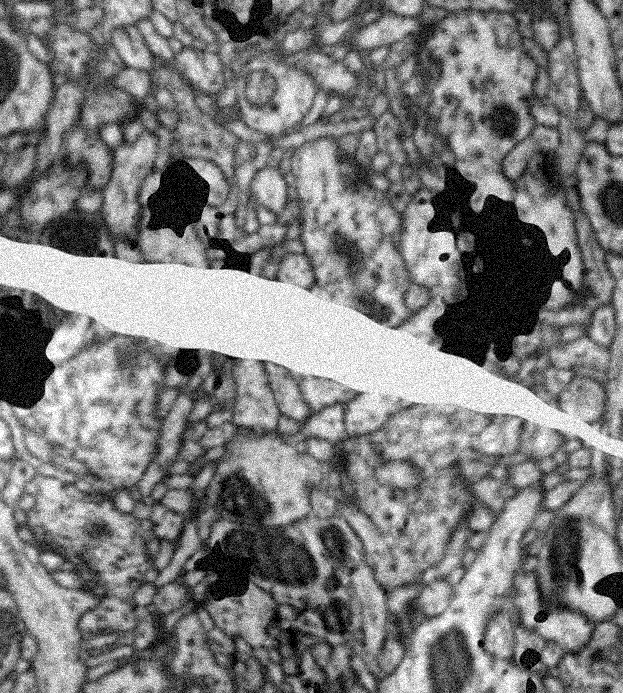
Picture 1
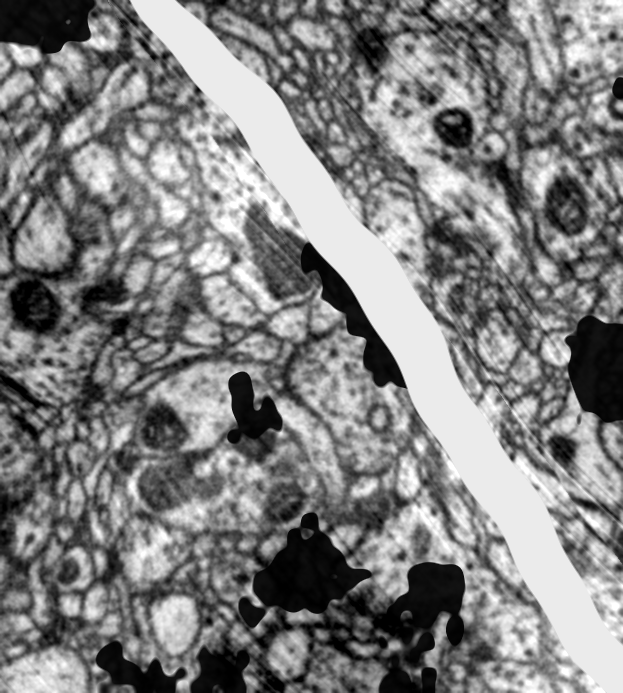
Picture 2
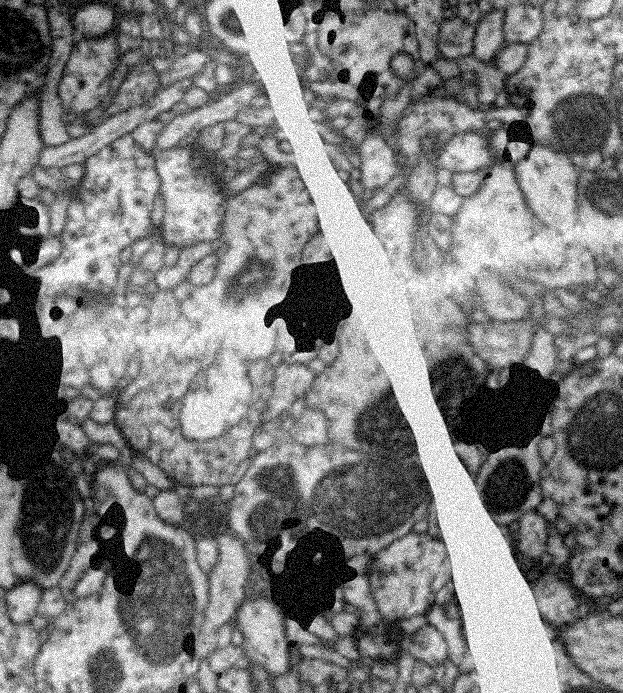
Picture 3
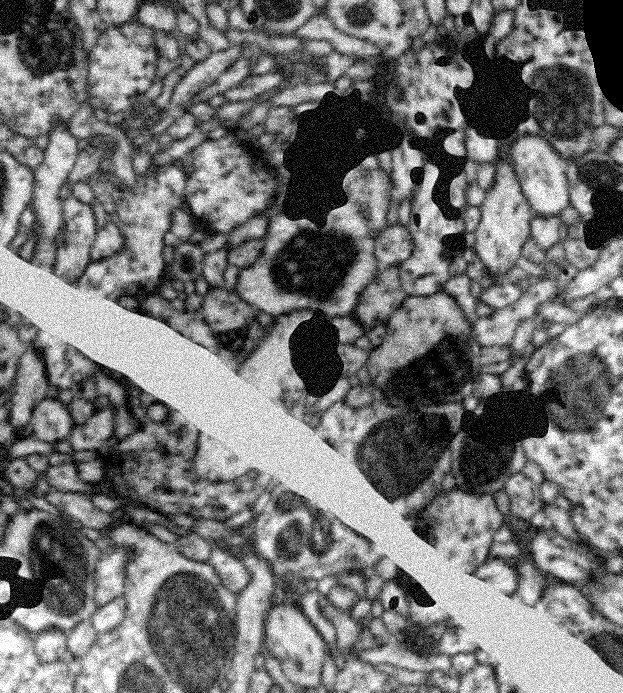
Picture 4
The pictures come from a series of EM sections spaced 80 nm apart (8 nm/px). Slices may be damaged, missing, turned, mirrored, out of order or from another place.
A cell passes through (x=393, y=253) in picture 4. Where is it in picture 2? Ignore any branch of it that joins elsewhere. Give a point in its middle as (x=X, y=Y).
(x=210, y=259)

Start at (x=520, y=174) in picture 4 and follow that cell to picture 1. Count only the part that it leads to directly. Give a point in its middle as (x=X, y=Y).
(x=131, y=159)

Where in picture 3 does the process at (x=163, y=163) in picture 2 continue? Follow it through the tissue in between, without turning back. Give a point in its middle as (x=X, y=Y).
(x=379, y=160)

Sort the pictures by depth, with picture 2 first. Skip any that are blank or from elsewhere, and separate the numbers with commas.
2, 1, 3, 4

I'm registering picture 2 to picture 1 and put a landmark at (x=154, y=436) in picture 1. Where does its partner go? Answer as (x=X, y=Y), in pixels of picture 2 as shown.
(x=73, y=359)

